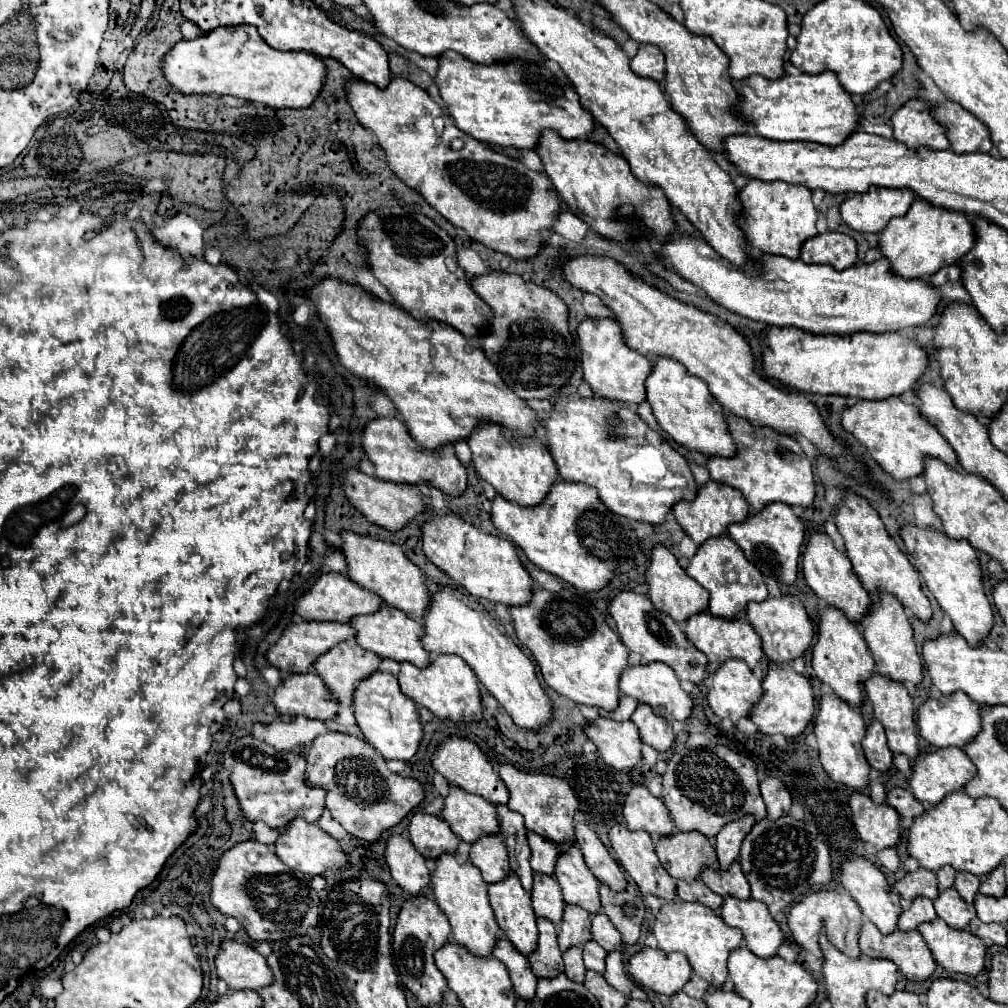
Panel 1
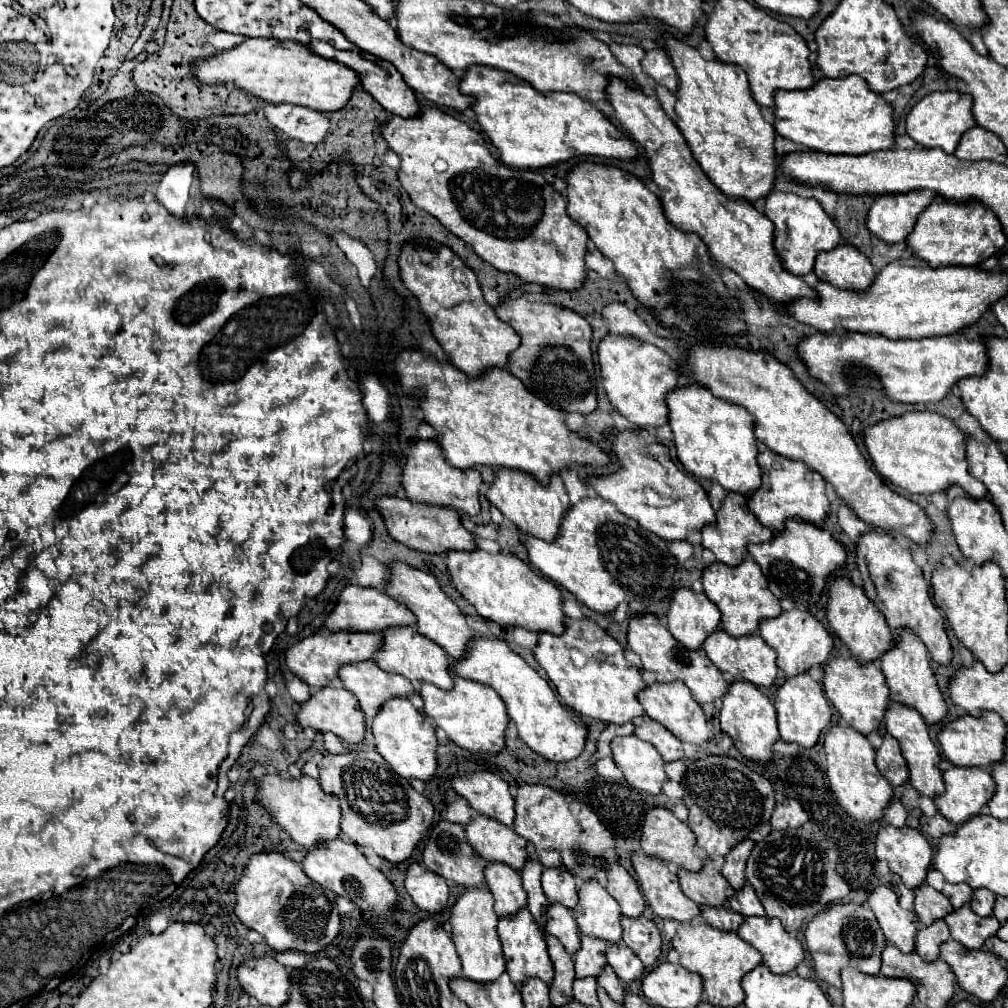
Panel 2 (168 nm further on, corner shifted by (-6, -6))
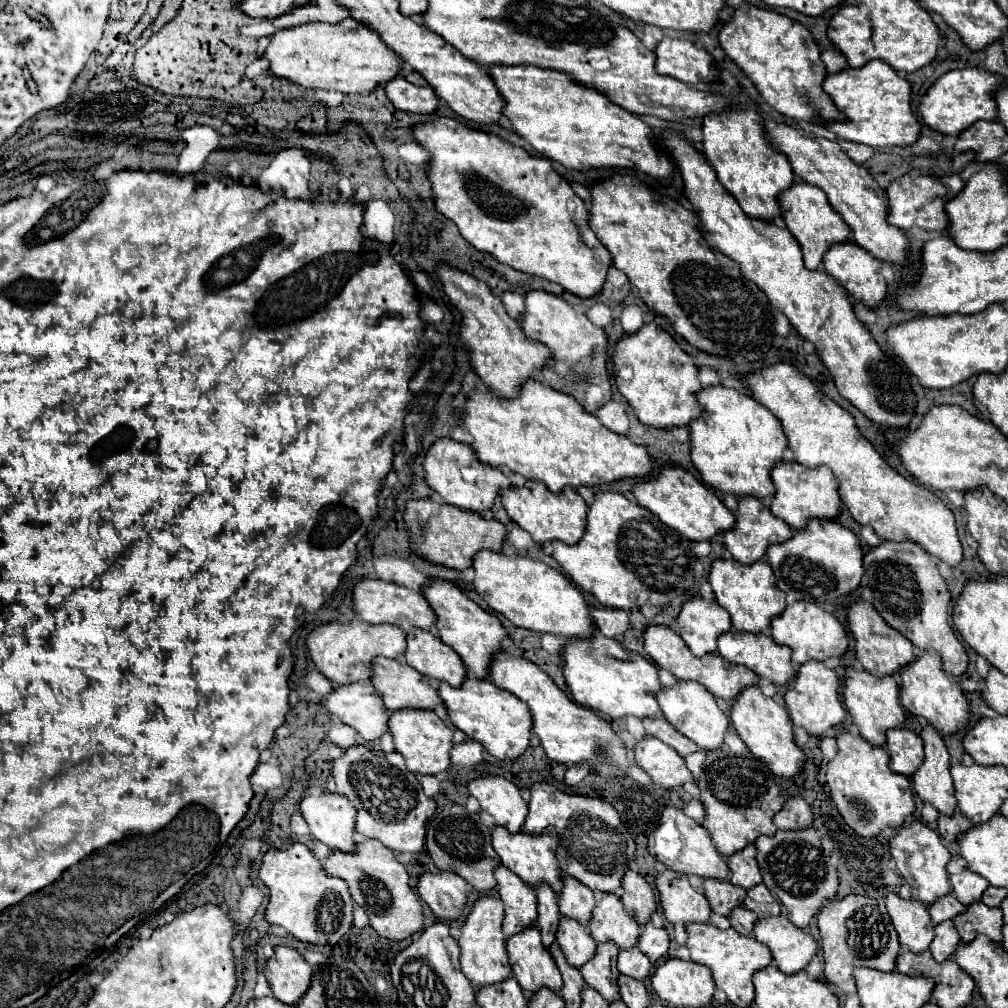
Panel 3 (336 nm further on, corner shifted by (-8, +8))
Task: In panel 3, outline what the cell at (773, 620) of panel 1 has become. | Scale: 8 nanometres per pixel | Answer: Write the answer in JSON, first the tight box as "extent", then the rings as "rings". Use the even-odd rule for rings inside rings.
{"extent":[771,602,849,664],"rings":[[[795,602],[777,616],[771,624],[771,636],[777,644],[785,644],[791,648],[791,660],[797,664],[803,664],[807,660],[825,660],[829,656],[841,656],[849,648],[849,638],[845,634],[845,628],[837,622],[833,614],[819,608],[815,602]]]}

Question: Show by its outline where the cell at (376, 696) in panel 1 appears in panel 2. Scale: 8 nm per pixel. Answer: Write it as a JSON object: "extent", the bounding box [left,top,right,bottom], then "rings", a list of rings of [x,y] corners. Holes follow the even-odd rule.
{"extent":[371,698,437,782],"rings":[[[391,698],[383,704],[383,710],[379,710],[379,716],[375,716],[371,724],[377,752],[387,760],[391,770],[399,774],[401,778],[419,778],[423,782],[429,782],[435,776],[437,770],[437,736],[435,728],[429,724],[429,720],[413,708],[413,704],[407,698]]]}

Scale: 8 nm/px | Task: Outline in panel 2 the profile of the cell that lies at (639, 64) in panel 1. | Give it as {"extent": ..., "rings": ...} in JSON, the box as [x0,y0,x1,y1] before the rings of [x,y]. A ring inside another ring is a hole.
{"extent":[641,48,679,92],"rings":[[[661,48],[649,50],[641,64],[643,64],[643,72],[649,74],[657,84],[667,86],[671,92],[677,90],[677,86],[679,86],[677,72],[675,72],[675,66],[665,50],[661,50]]]}

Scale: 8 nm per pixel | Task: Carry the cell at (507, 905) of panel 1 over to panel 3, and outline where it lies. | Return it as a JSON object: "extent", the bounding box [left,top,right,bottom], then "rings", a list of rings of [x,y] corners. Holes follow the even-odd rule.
{"extent":[507,924,563,994],"rings":[[[535,924],[507,938],[507,954],[511,972],[525,994],[533,994],[541,986],[547,986],[555,992],[561,990],[563,982],[559,968],[555,966],[549,950],[543,946]]]}

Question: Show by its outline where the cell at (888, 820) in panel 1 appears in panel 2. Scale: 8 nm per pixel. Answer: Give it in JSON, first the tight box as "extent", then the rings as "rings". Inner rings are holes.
{"extent":[875,826,933,890],"rings":[[[881,826],[875,840],[877,860],[885,860],[889,870],[901,878],[909,890],[917,890],[931,868],[933,850],[927,838],[913,828]]]}

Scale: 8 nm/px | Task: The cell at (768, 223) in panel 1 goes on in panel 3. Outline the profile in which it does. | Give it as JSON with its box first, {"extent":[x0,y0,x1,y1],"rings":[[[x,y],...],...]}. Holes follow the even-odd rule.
{"extent":[779,182,849,270],"rings":[[[805,182],[791,184],[791,188],[787,188],[785,192],[779,194],[779,208],[781,208],[781,216],[785,220],[785,226],[801,244],[803,260],[809,270],[815,270],[819,266],[823,252],[829,246],[833,246],[833,242],[845,242],[849,238],[849,226],[831,208],[831,204],[827,202],[827,196],[817,186],[811,186]]]}

